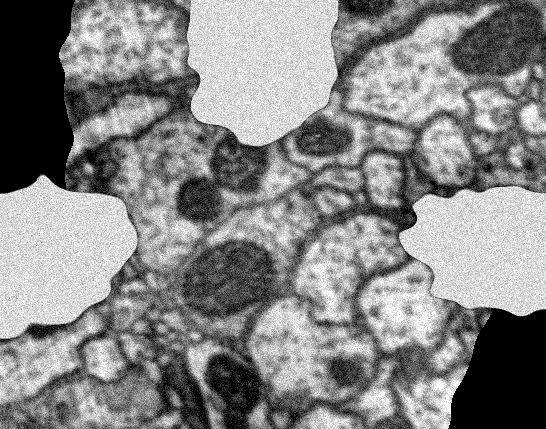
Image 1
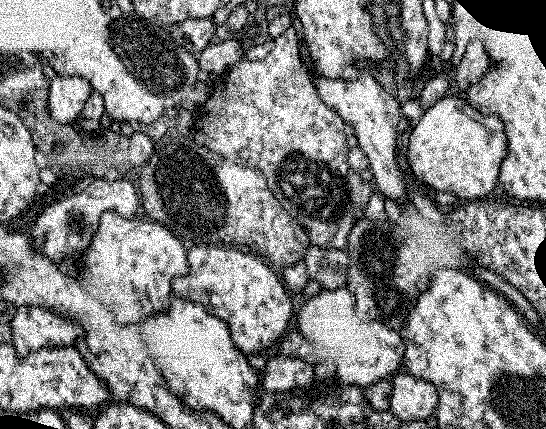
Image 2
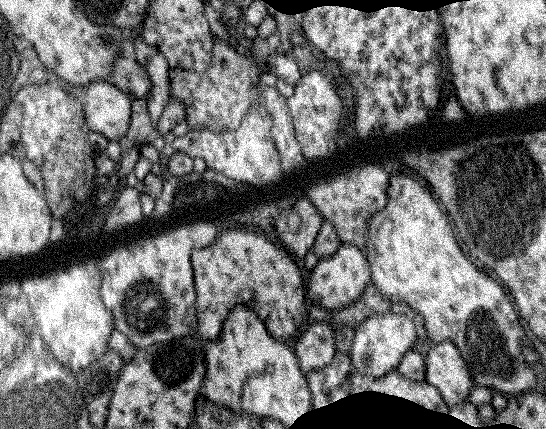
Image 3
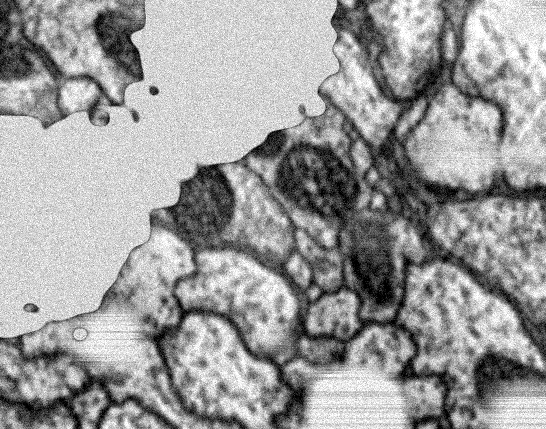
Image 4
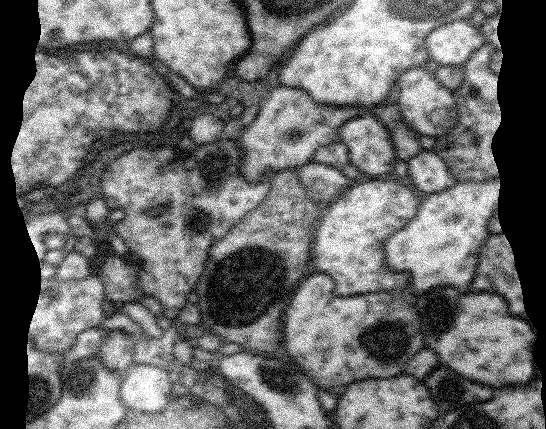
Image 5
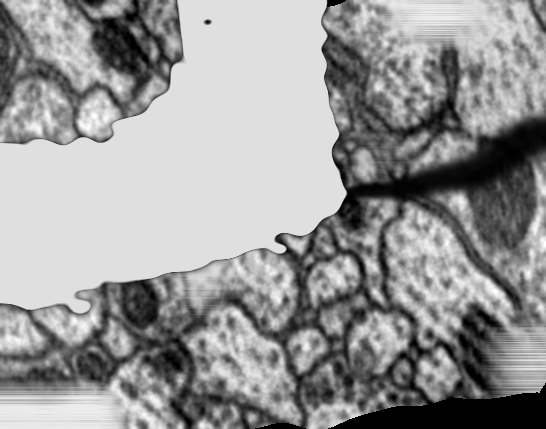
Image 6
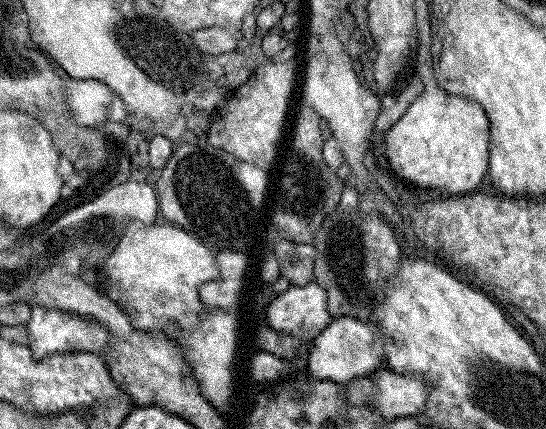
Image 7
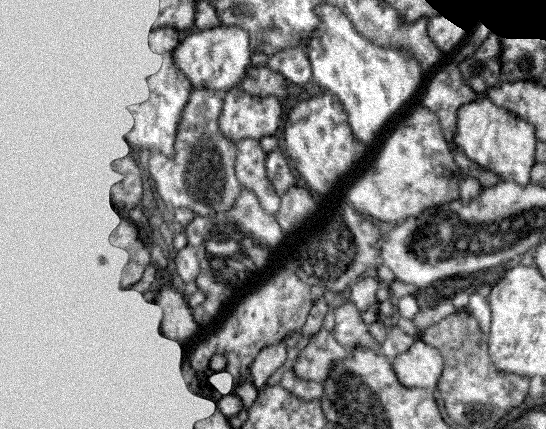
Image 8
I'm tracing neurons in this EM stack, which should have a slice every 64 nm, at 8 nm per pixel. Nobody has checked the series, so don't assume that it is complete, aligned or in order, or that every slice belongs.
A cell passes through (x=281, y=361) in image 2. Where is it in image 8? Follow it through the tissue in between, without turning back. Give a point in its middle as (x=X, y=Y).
(x=291, y=62)

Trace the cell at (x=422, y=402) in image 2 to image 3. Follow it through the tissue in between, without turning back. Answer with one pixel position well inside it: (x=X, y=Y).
(x=445, y=368)

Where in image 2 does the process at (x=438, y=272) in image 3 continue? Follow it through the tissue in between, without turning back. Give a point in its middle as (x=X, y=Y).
(x=496, y=382)

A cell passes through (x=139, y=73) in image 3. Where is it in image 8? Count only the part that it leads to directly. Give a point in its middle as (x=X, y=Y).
(x=314, y=363)

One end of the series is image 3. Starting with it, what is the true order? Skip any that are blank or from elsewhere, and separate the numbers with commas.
3, 5, 6, 1, 8, 4, 7, 2

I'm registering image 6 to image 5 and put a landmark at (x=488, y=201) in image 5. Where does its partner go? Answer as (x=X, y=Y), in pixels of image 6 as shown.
(x=284, y=412)

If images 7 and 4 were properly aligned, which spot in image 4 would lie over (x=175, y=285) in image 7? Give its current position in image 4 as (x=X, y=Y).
(x=153, y=281)

